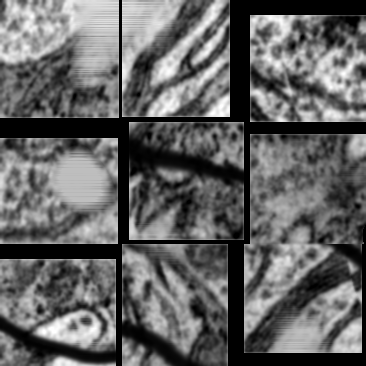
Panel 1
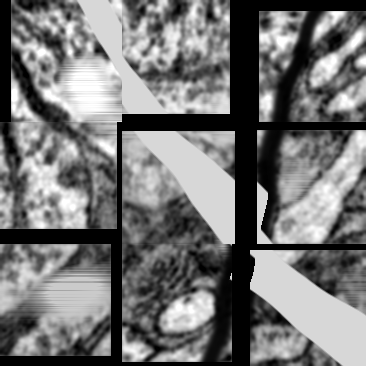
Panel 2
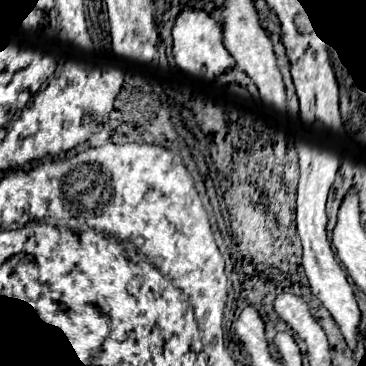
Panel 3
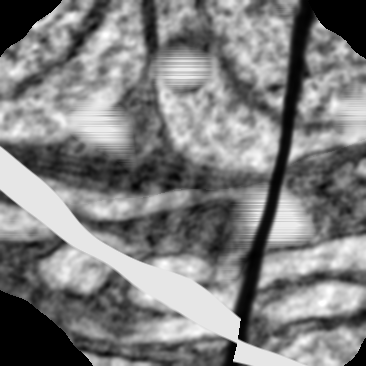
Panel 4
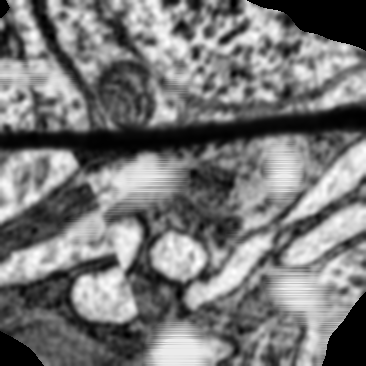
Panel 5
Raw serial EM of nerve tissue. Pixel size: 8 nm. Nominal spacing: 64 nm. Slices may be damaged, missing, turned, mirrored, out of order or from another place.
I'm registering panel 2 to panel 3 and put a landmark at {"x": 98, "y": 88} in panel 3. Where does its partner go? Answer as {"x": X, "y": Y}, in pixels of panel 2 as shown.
{"x": 66, "y": 208}

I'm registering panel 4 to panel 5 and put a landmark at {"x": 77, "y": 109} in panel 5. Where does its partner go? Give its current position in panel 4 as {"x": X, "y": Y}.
{"x": 132, "y": 60}

